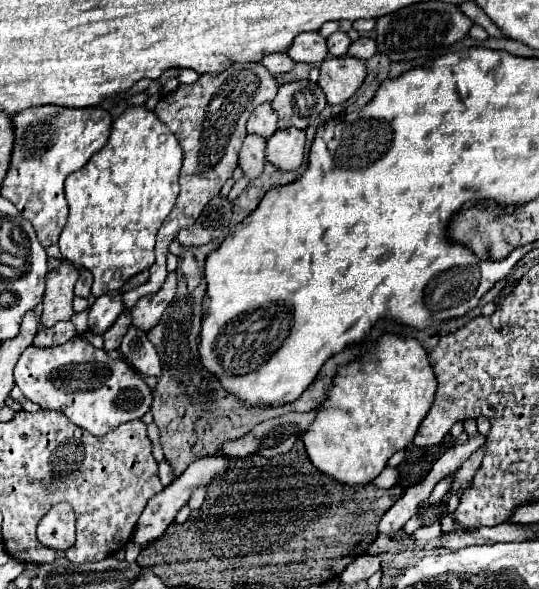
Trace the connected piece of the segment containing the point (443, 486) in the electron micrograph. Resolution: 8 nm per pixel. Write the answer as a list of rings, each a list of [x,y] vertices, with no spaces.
[[[446,475],[442,481],[438,481],[438,485],[434,487],[434,493],[431,493],[430,497],[425,502],[425,505],[434,505],[434,503],[442,501],[444,499],[444,495],[448,493],[450,485],[452,485],[452,475]]]

